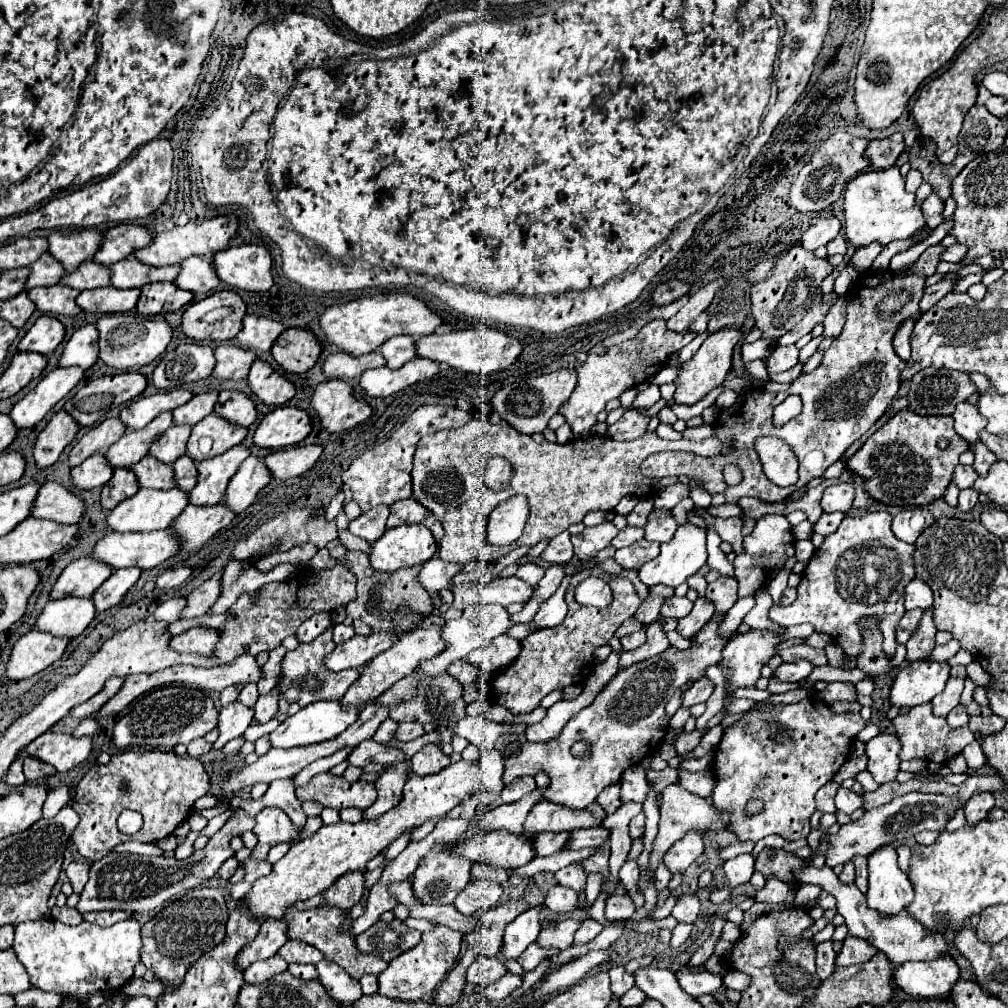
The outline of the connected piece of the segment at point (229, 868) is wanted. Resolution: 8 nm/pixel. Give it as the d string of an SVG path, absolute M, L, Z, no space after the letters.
M232 856L232 858L228 858L228 860L220 866L218 876L220 876L222 880L230 880L230 878L232 878L232 874L236 872L236 868L238 868L238 860Z

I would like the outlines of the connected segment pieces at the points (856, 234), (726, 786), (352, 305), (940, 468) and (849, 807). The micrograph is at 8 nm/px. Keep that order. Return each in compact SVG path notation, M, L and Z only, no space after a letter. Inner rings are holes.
M898 166L888 170L872 170L856 176L844 192L844 234L856 246L868 246L872 242L888 244L892 240L910 238L926 222L920 212L920 202L916 194L904 190L904 178Z
M820 698L802 700L798 704L760 704L756 702L744 716L724 730L722 740L714 752L714 778L716 788L712 802L716 808L732 812L732 822L728 830L736 832L740 840L758 842L768 834L778 834L784 840L800 840L810 832L810 816L816 810L814 796L818 788L834 778L838 768L850 758L850 746L856 734L866 726L860 714L836 714ZM750 798L760 798L764 802L764 811L755 816L746 814L746 804Z
M410 294L366 296L366 298L352 300L352 302L334 304L324 314L320 314L320 328L326 340L350 356L362 356L362 354L376 352L380 344L384 344L388 338L398 336L398 334L408 334L408 336L432 334L436 326L440 324L442 320Z
M902 410L848 458L848 468L866 478L866 488L874 500L888 506L924 506L944 496L958 456L966 450L968 444L954 432L952 416L920 416L912 410ZM940 438L948 440L946 450L938 448Z
M840 786L834 800L836 800L836 808L838 808L838 810L842 810L842 812L846 812L846 814L852 814L856 808L862 806L864 796L862 796L862 794L856 794L854 790L848 790L848 788L842 788L842 786Z

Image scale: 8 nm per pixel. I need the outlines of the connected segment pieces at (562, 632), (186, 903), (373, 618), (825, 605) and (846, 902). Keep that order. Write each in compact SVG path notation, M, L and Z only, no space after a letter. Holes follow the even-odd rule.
M590 568L590 570L582 570L572 578L570 588L566 592L566 604L568 604L566 620L556 628L537 629L530 636L526 636L522 640L522 652L516 658L516 662L508 666L504 672L498 672L492 680L494 703L506 706L506 710L510 710L512 714L532 712L534 708L538 708L540 700L552 690L558 690L570 684L584 684L584 680L594 668L594 650L598 646L608 644L616 628L626 618L632 618L636 614L640 600L630 580L616 578L600 568ZM588 576L606 578L606 582L610 584L614 598L612 598L612 604L608 604L608 608L592 608L592 606L576 604L576 598L574 598L576 584Z
M202 888L198 890L196 898L180 898L174 900L172 904L168 904L160 914L156 914L150 922L146 922L142 926L142 950L140 950L140 962L152 970L156 974L156 980L164 982L168 986L168 990L180 988L180 984L184 982L184 976L188 972L188 968L200 958L204 956L204 952L210 952L212 948L216 948L224 936L226 936L226 920L228 920L228 908L224 902L224 896L212 888Z
M350 552L342 560L342 564L348 566L358 578L358 584L356 584L358 596L356 596L356 600L352 600L346 606L348 616L352 616L352 620L354 620L352 626L356 630L356 634L374 634L374 632L390 630L390 628L400 628L402 632L408 632L420 624L420 616L426 614L426 610L432 612L432 600L430 600L430 604L424 604L426 592L416 582L420 566L402 568L402 570L396 570L390 574L376 572L370 568L366 552Z
M870 512L864 516L846 516L834 534L828 534L822 546L808 562L798 598L784 608L770 608L770 618L782 626L808 622L816 632L828 634L846 656L860 652L860 630L856 622L862 616L876 616L884 634L886 654L896 650L896 624L904 616L904 588L914 578L914 546L898 540L890 530L890 512Z
M810 866L810 868L804 868L802 872L796 872L796 876L800 882L818 884L828 894L832 894L838 900L836 910L846 920L848 936L868 940L872 946L882 950L894 964L904 964L906 960L932 960L932 958L938 958L942 954L948 954L948 946L946 946L944 936L940 932L930 932L928 928L924 928L914 918L910 918L902 912L900 912L900 916L880 916L880 914L872 912L872 908L868 908L868 904L866 904L866 896L854 884L852 886L842 884L832 868L826 868L826 866L824 868L812 868Z

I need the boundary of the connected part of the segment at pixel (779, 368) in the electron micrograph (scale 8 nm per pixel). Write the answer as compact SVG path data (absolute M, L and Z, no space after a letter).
M776 346L772 356L768 356L764 362L770 374L786 372L798 362L798 348L796 346Z

